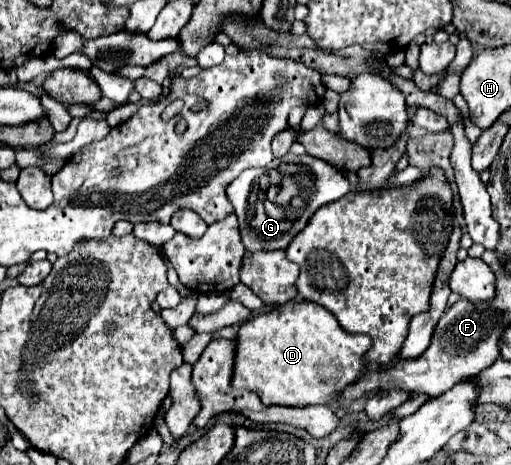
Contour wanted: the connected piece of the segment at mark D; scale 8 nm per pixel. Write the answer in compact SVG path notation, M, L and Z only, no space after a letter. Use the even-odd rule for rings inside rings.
M290 300L238 328L232 386L256 392L266 406L334 406L340 390L364 374L362 356L370 346L370 336L344 332L336 316L324 306Z

